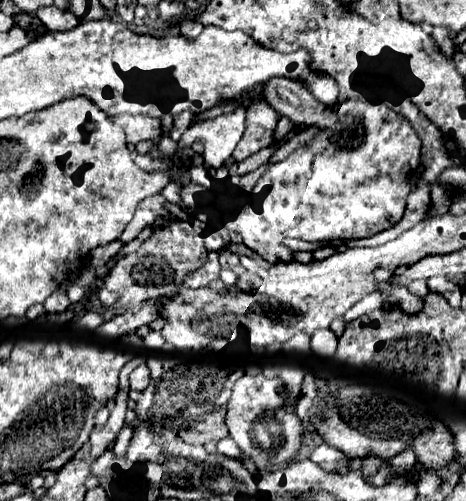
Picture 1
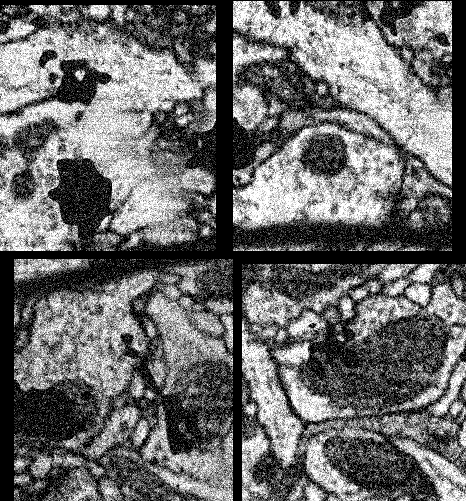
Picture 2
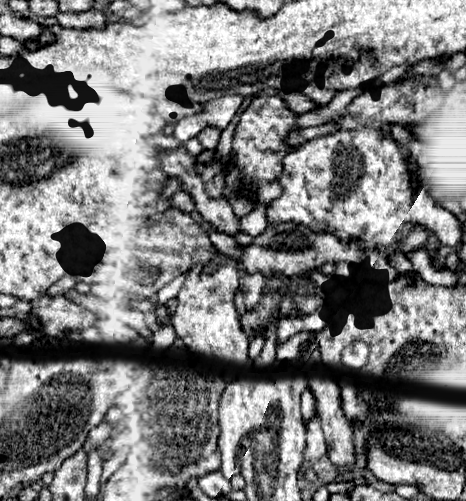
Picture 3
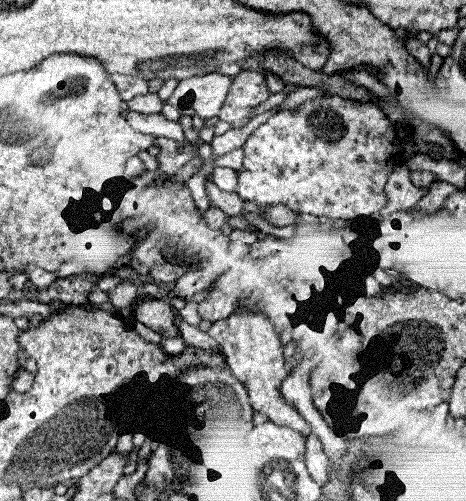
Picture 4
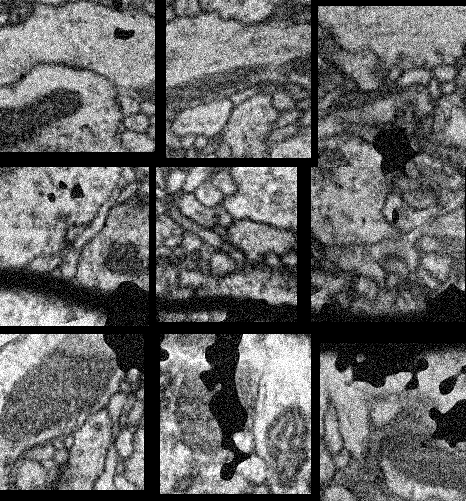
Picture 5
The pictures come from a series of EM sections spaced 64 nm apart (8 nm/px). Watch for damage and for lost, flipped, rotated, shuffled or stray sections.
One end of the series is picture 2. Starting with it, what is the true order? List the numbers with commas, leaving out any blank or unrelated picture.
2, 1, 4, 5, 3

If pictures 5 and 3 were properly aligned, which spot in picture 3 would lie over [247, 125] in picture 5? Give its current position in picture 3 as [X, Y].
[256, 127]

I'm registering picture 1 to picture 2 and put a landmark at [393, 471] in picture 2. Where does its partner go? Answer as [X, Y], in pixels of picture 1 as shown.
[400, 417]

